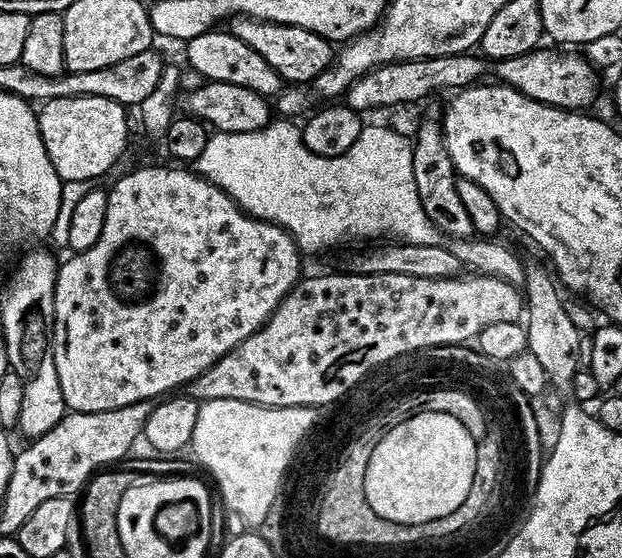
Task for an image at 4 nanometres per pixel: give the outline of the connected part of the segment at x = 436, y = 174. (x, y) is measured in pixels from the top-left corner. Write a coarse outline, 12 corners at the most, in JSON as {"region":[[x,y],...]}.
{"region":[[444,122],[413,135],[419,201],[442,236],[470,240]]}

